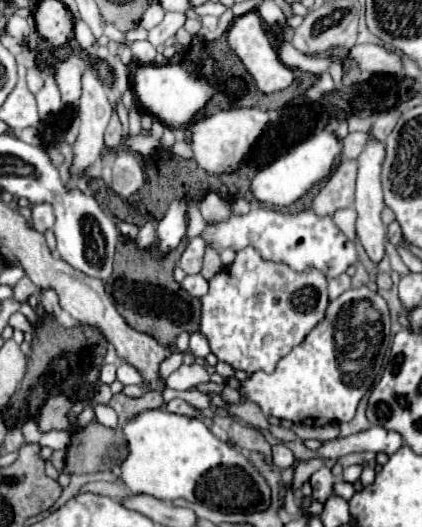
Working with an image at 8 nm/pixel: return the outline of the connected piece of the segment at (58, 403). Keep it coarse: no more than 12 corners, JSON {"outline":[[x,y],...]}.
{"outline":[[64,395],[46,399],[40,431],[68,429],[72,403]]}

